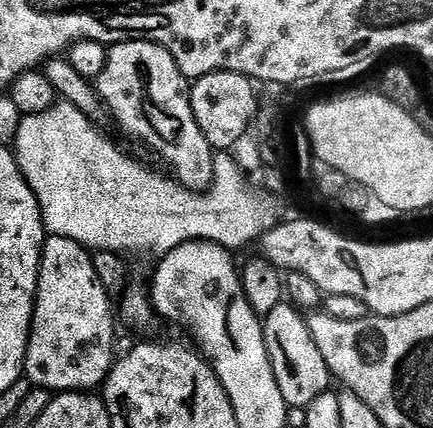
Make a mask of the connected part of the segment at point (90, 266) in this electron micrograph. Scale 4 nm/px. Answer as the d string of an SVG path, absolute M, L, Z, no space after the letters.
M54 236L44 241L25 363L25 377L32 387L52 392L91 392L102 387L116 357L111 302L86 246Z

